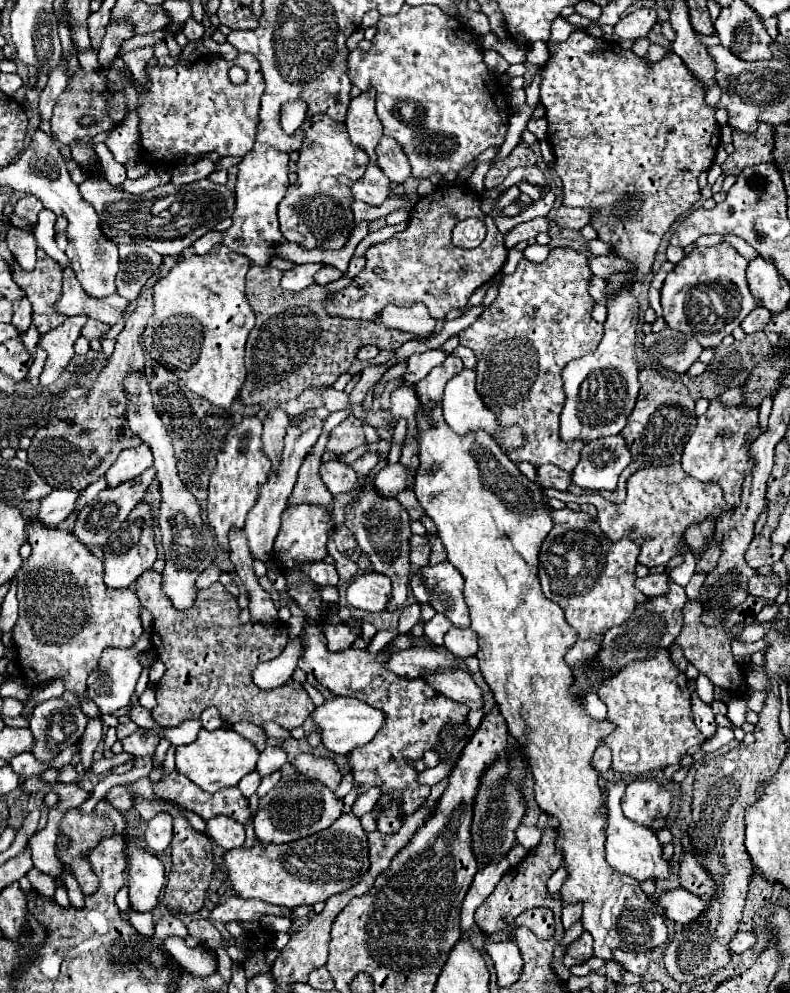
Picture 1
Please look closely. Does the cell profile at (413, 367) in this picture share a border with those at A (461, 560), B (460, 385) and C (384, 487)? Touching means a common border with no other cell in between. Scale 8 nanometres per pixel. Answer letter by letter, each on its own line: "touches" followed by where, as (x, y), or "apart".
A: touches (410, 382)
B: apart
C: apart

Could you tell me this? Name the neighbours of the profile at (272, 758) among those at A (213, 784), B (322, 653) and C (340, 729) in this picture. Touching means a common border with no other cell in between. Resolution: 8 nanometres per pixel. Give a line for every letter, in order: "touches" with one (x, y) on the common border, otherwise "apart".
A: touches (257, 760)
B: apart
C: apart

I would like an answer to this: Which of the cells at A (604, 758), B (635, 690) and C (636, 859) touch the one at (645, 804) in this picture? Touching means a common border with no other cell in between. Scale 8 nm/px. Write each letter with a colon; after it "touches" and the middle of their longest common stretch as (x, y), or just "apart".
A: apart
B: touches (641, 776)
C: touches (629, 817)

